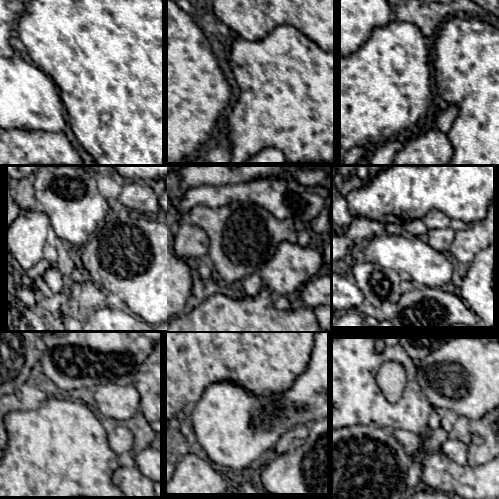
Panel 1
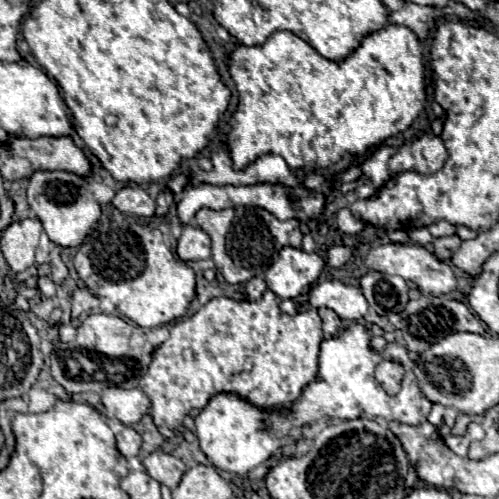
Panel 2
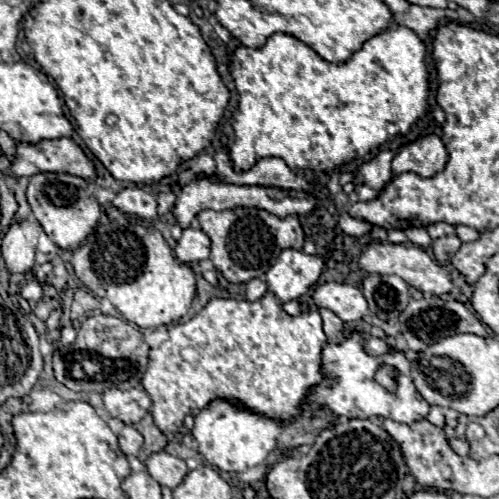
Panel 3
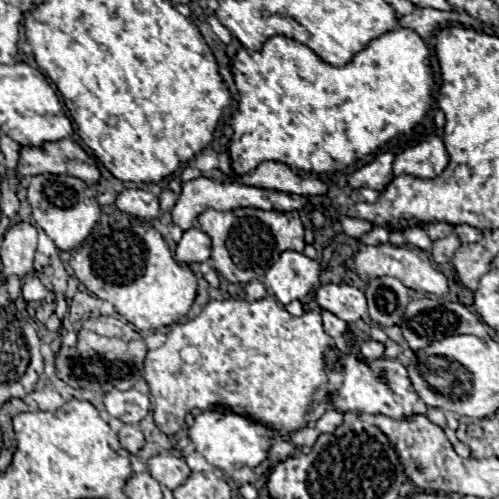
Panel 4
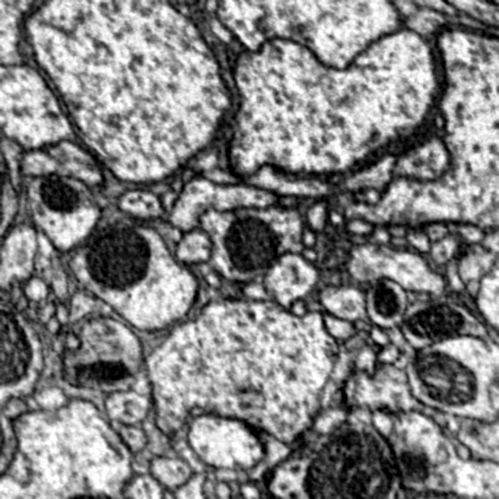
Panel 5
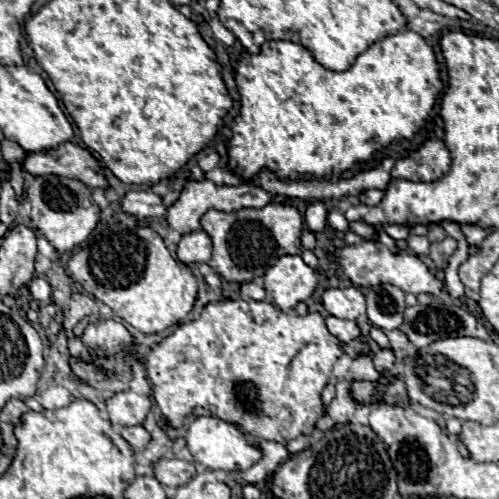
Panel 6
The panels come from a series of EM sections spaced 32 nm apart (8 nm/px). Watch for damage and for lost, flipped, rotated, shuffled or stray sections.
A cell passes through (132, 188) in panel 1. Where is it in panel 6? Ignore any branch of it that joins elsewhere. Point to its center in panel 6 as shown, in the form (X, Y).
(143, 204)

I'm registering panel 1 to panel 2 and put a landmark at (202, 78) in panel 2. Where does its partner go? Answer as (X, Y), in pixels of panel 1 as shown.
(203, 73)

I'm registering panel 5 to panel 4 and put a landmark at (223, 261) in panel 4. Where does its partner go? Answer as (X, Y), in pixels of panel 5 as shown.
(223, 261)

